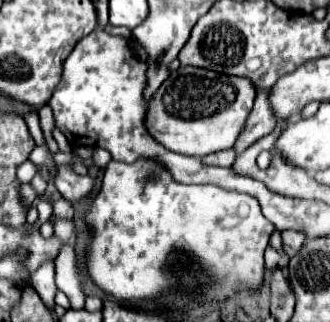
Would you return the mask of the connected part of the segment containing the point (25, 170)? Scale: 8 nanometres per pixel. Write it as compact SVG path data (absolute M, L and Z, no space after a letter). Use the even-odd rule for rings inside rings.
M27 160L17 168L16 177L18 177L20 183L30 183L30 177L34 177L36 173L36 165L30 160Z

